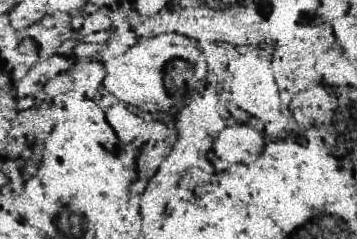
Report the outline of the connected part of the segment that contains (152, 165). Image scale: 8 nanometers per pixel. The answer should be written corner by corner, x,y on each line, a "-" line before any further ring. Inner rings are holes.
151,141
145,145
145,149
141,149
139,157
137,157
137,175
139,179
149,177
159,163
163,161
165,155
165,141

